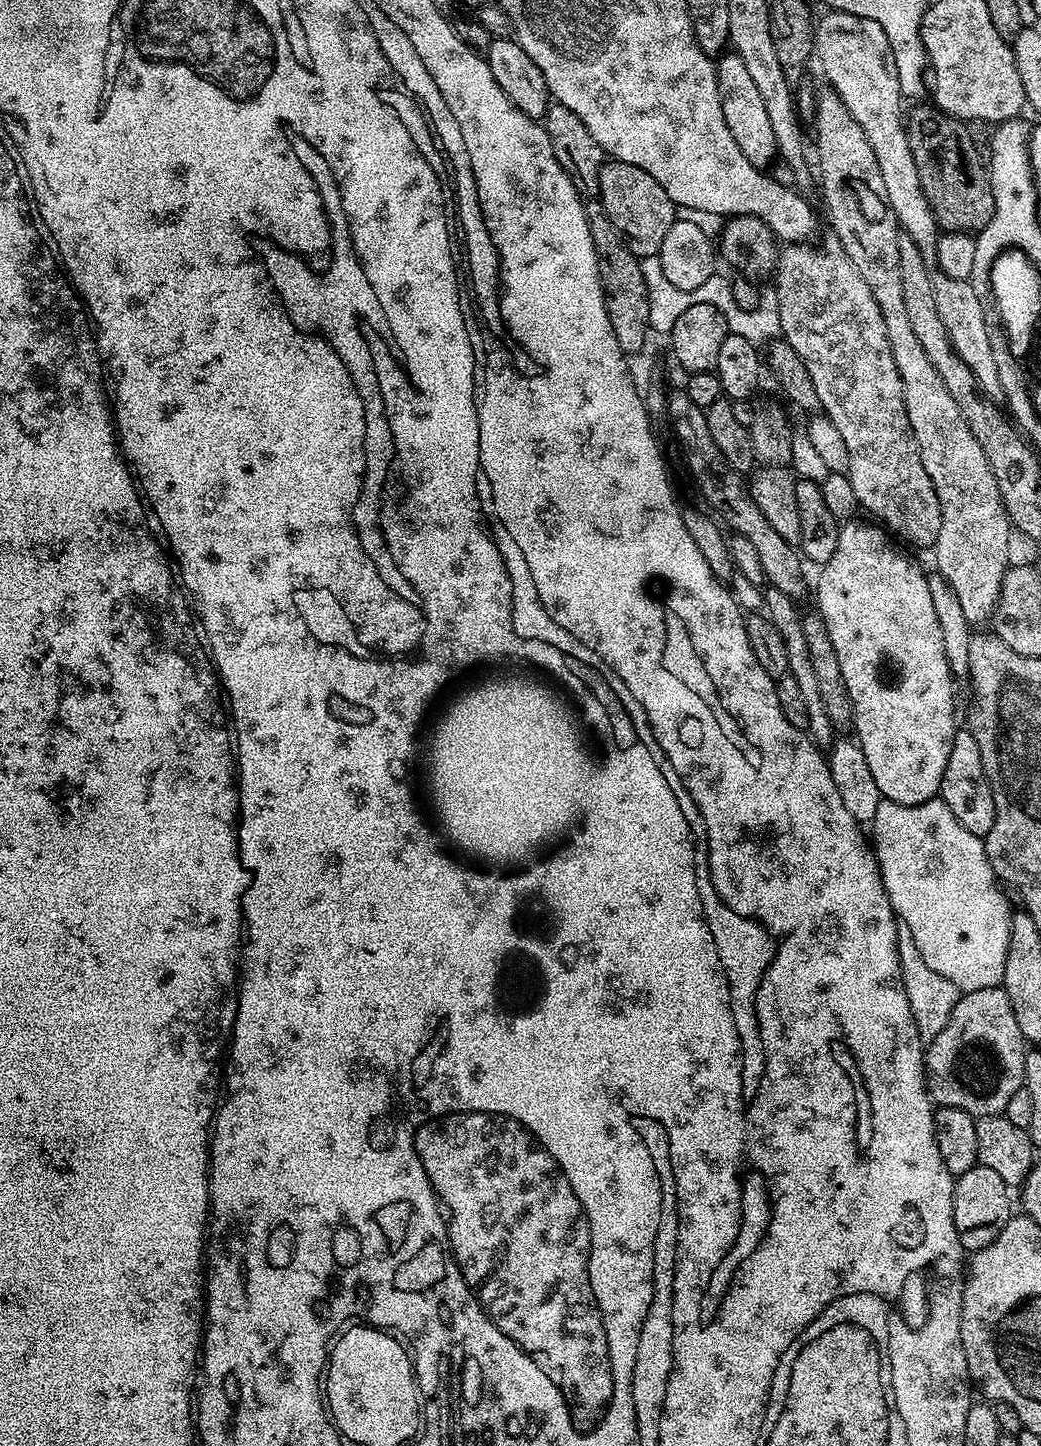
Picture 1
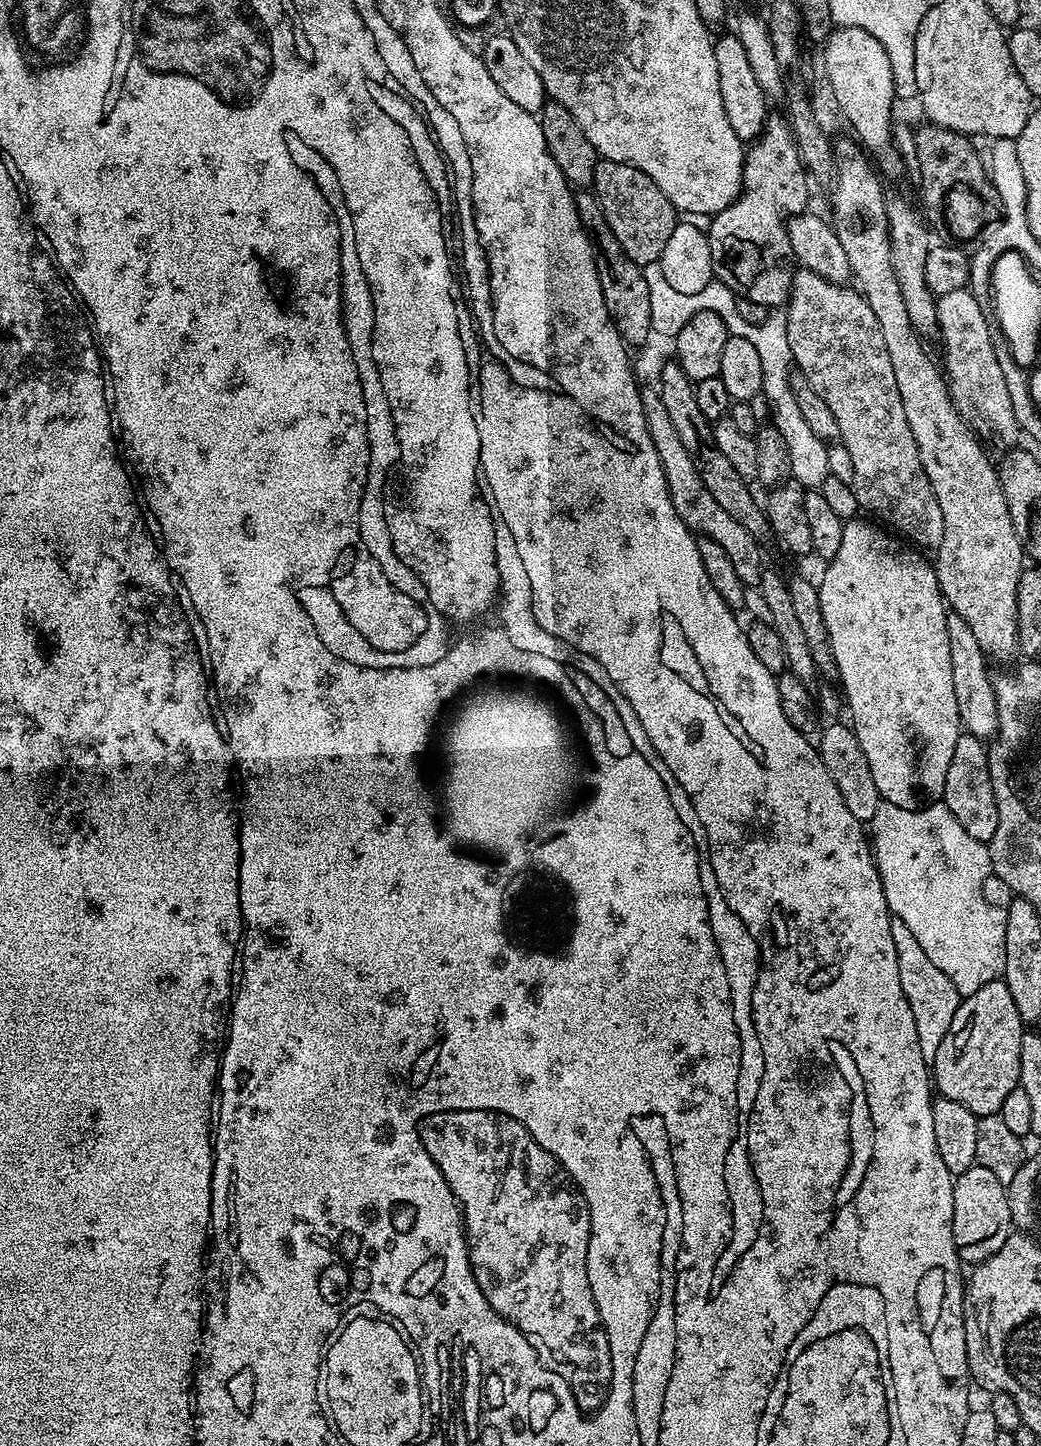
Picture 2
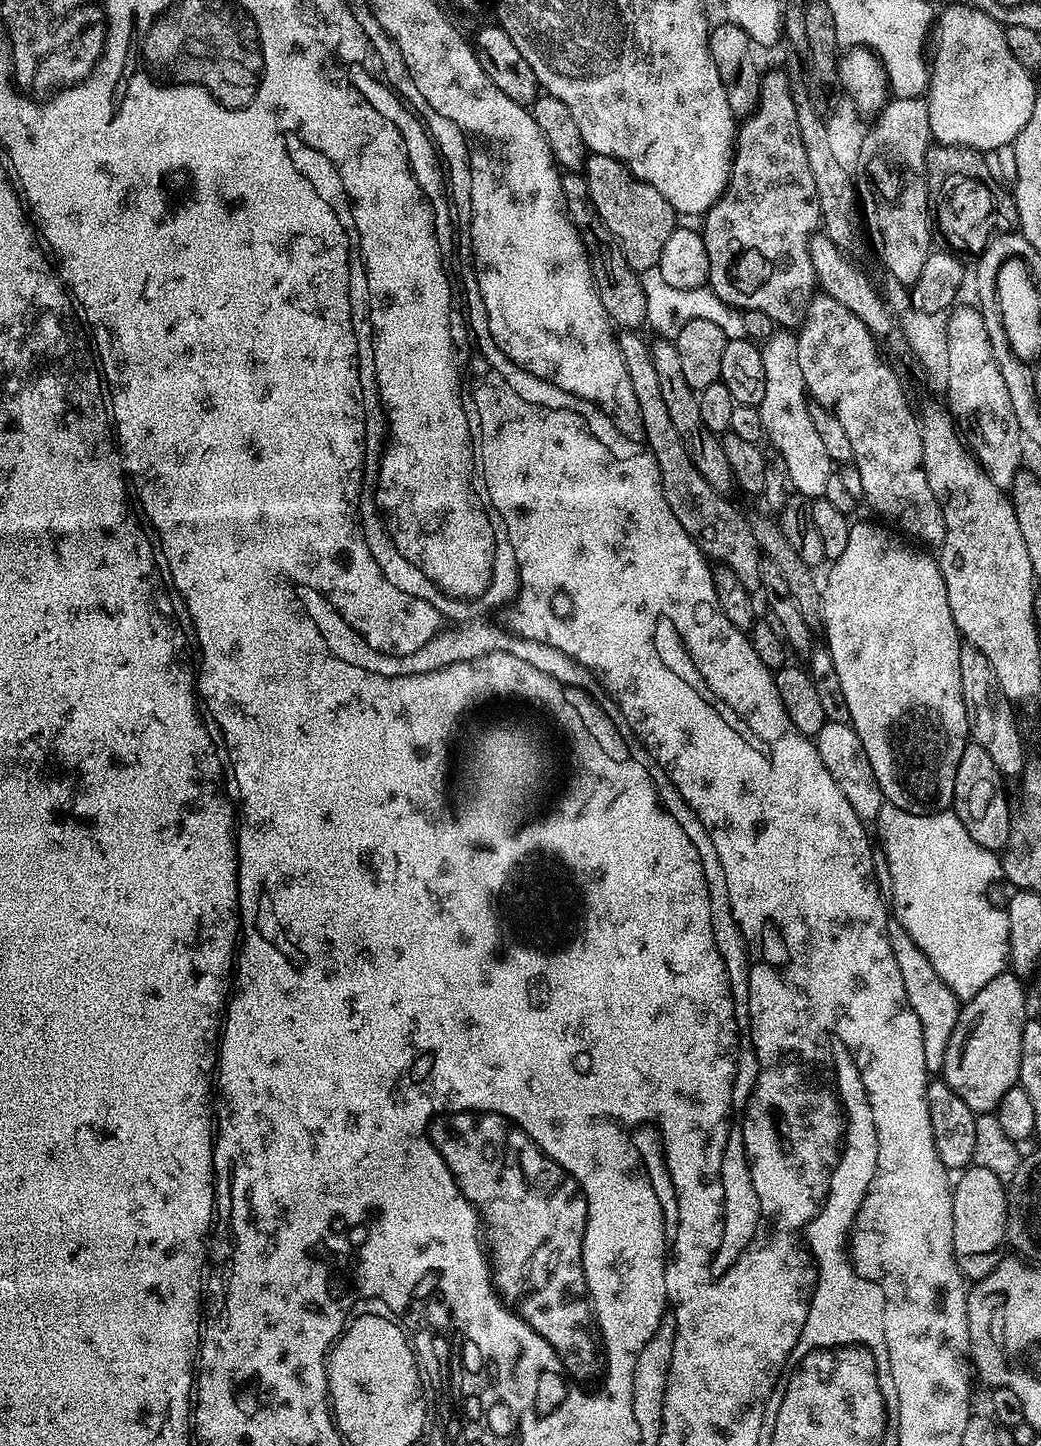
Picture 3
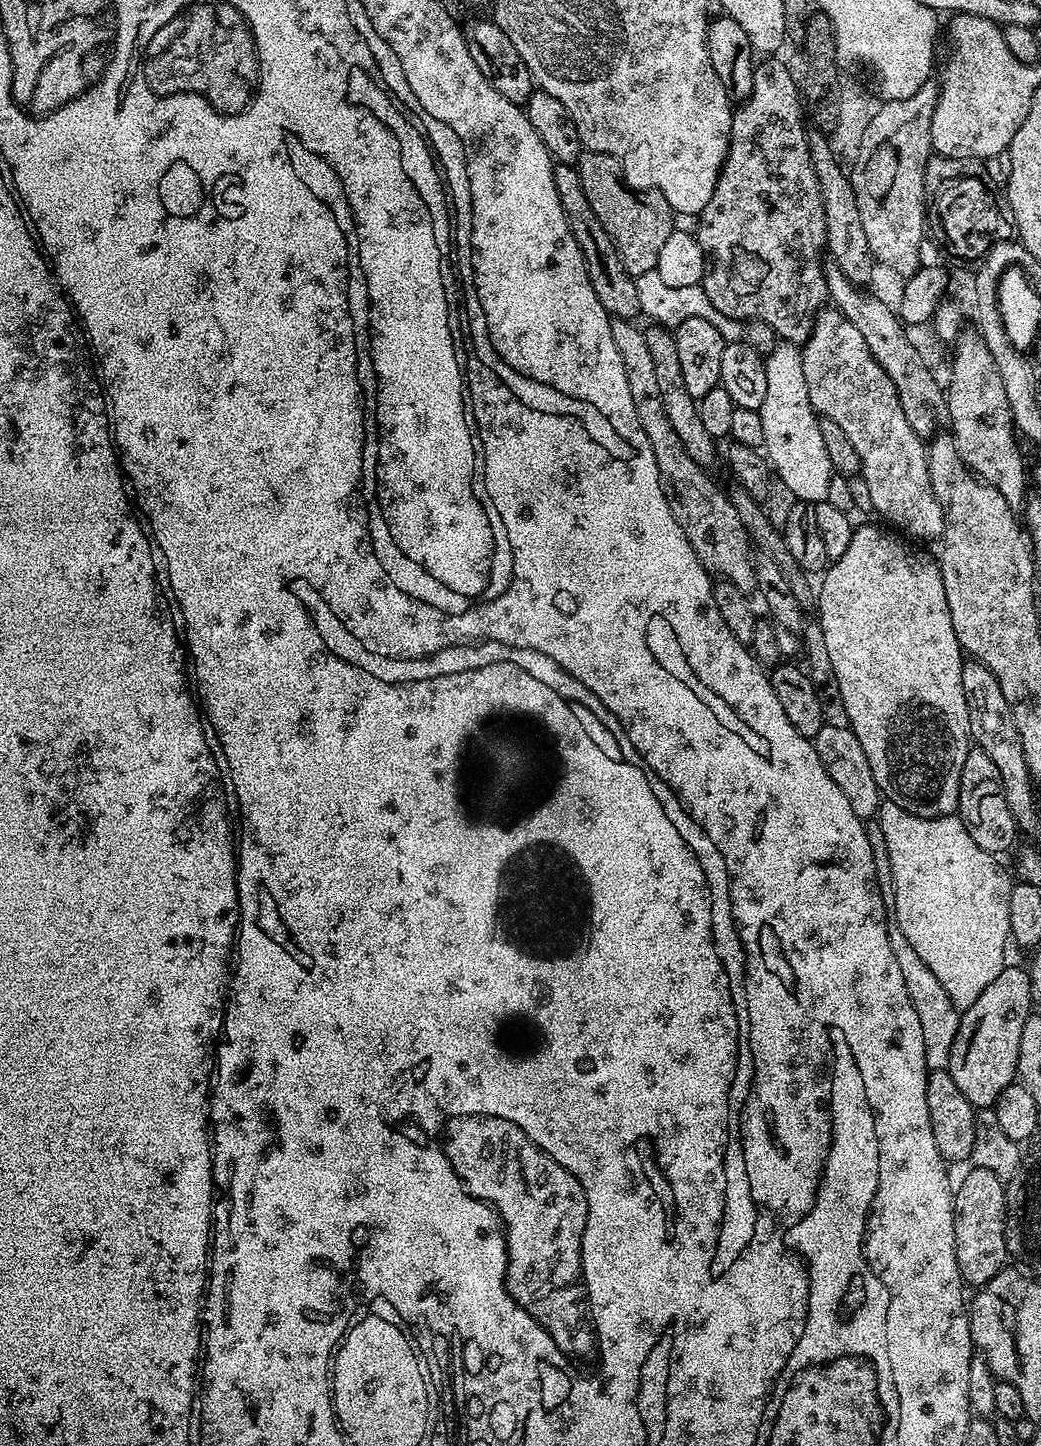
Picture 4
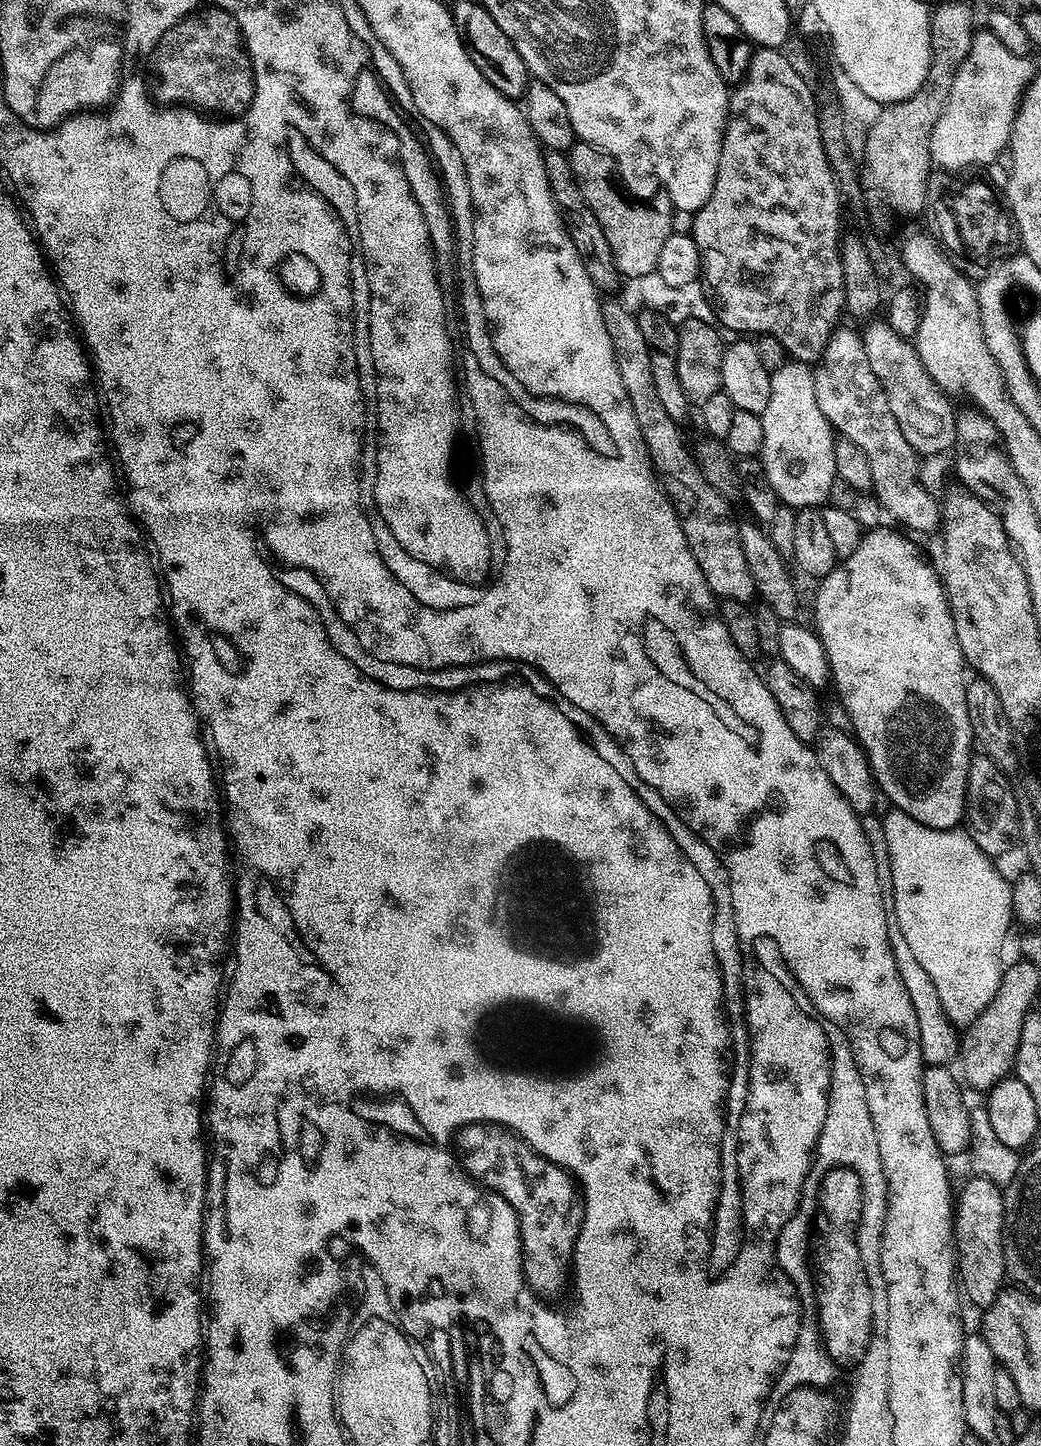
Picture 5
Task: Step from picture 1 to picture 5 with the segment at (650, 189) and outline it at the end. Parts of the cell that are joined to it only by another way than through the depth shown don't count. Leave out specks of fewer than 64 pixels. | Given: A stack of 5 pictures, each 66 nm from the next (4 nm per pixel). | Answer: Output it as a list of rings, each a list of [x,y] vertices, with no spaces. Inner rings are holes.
[[[577,142],[568,149],[566,155],[570,170],[574,170],[578,190],[582,190],[582,198],[586,198],[586,206],[594,210],[594,218],[598,218],[598,226],[602,226],[606,233],[610,250],[614,250],[614,262],[621,277],[628,279],[629,276],[629,281],[635,282],[638,277],[656,271],[662,246],[666,246],[666,238],[674,235],[672,199],[662,190],[657,191],[649,201],[636,199],[622,183],[616,159],[591,144]]]

